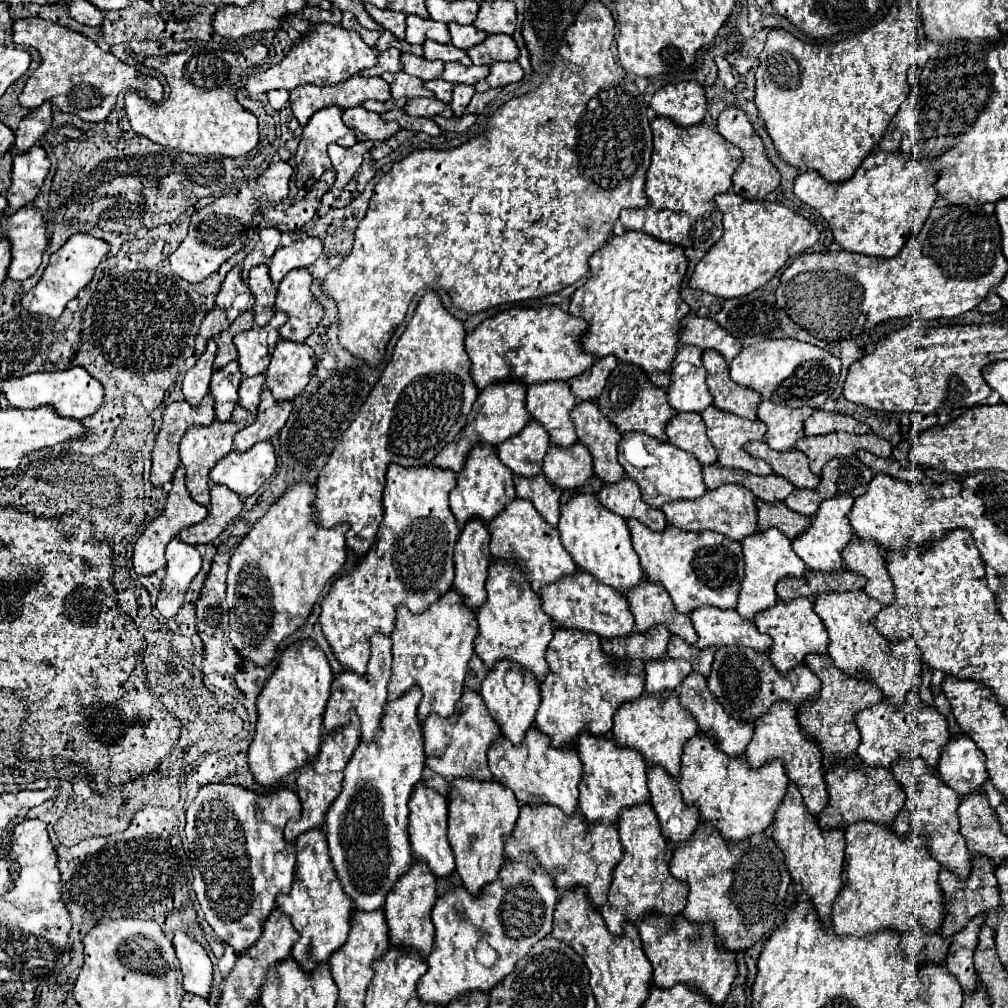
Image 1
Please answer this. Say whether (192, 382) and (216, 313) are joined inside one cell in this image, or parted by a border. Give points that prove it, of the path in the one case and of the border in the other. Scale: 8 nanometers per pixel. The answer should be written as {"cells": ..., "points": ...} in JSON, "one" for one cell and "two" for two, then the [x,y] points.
{"cells":"two","points":[[199,356],[201,356],[204,353],[204,350],[207,346],[207,341],[210,341],[212,338],[215,339]]}

